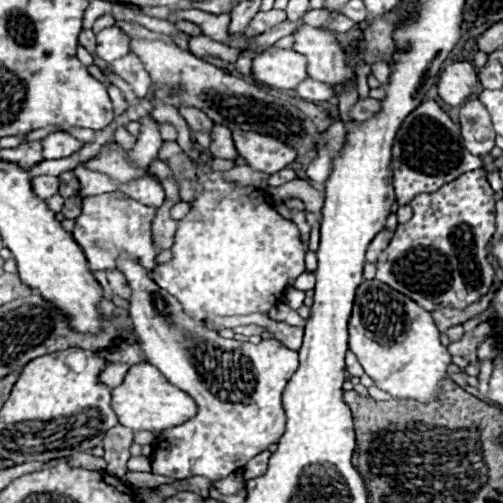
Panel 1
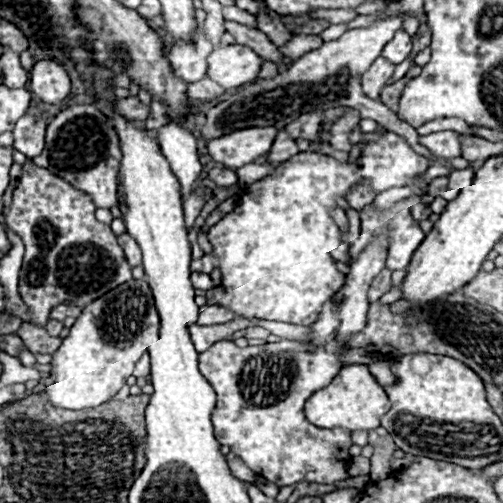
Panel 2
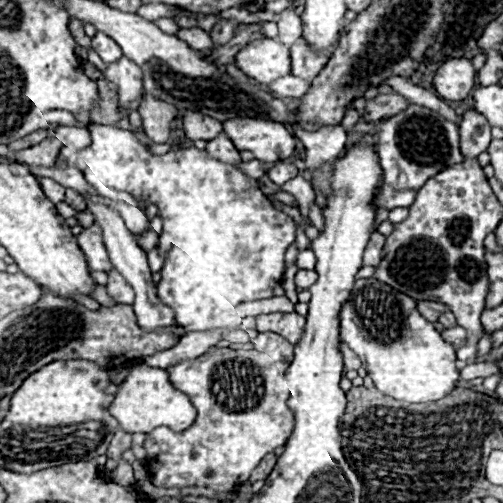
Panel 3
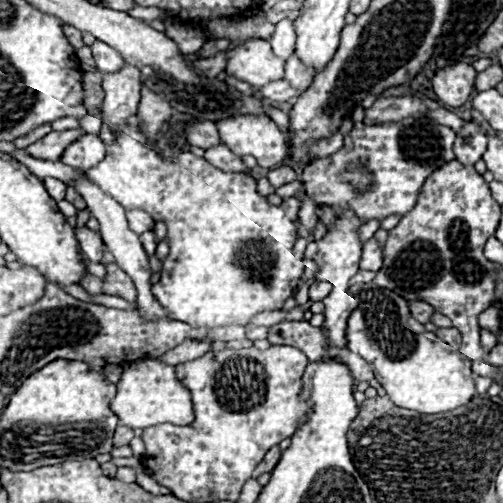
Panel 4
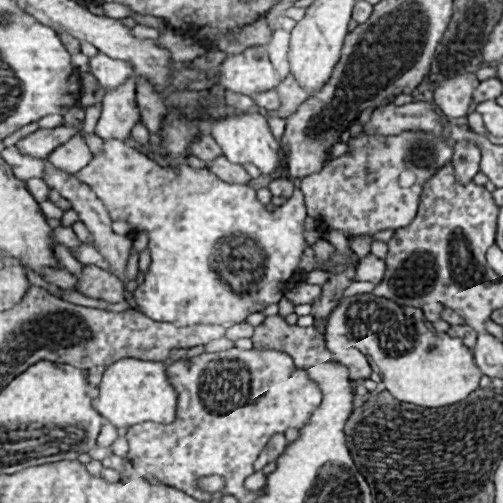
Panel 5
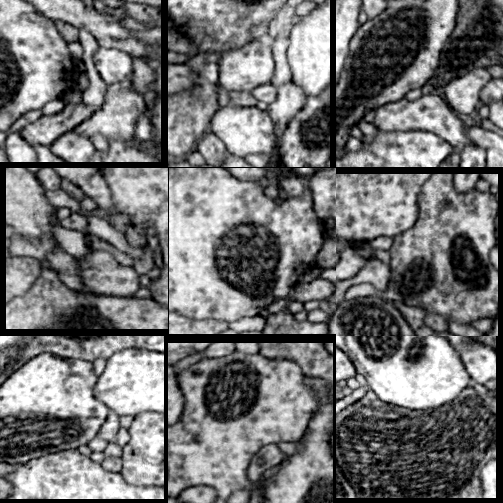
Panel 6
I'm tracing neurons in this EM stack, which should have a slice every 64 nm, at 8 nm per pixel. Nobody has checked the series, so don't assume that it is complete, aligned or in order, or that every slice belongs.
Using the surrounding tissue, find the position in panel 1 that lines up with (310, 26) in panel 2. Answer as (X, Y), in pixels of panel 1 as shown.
(198, 28)

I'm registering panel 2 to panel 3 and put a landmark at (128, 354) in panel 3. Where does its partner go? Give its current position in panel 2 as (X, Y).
(373, 349)

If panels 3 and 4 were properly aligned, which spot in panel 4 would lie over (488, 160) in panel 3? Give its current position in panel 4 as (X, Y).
(486, 163)

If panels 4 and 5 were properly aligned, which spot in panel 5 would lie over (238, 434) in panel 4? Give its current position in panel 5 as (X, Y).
(239, 426)

